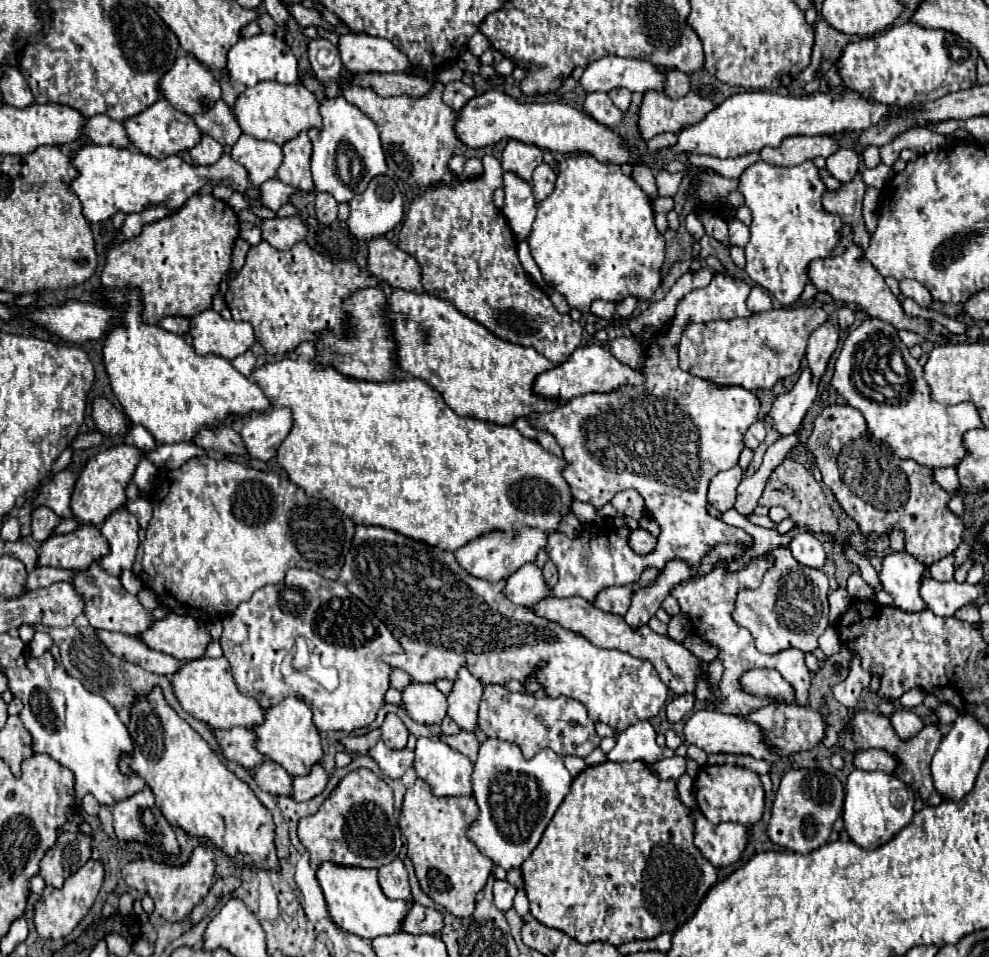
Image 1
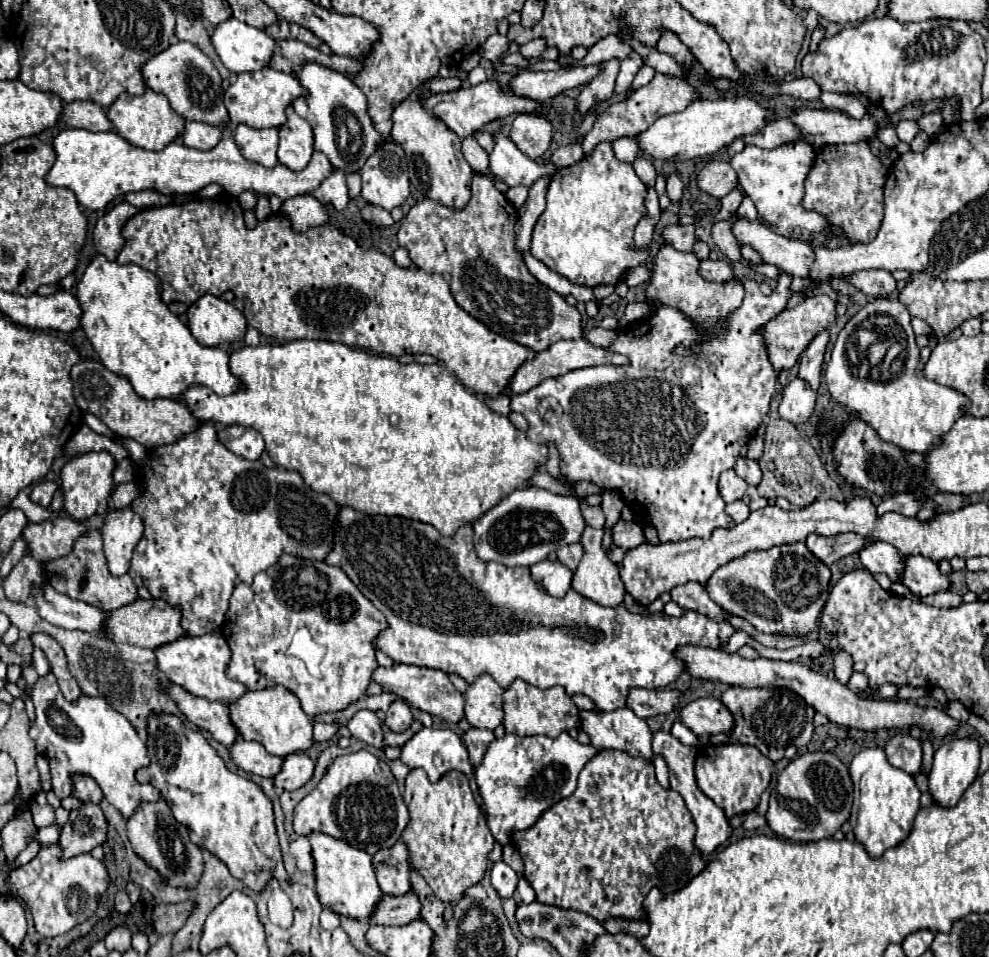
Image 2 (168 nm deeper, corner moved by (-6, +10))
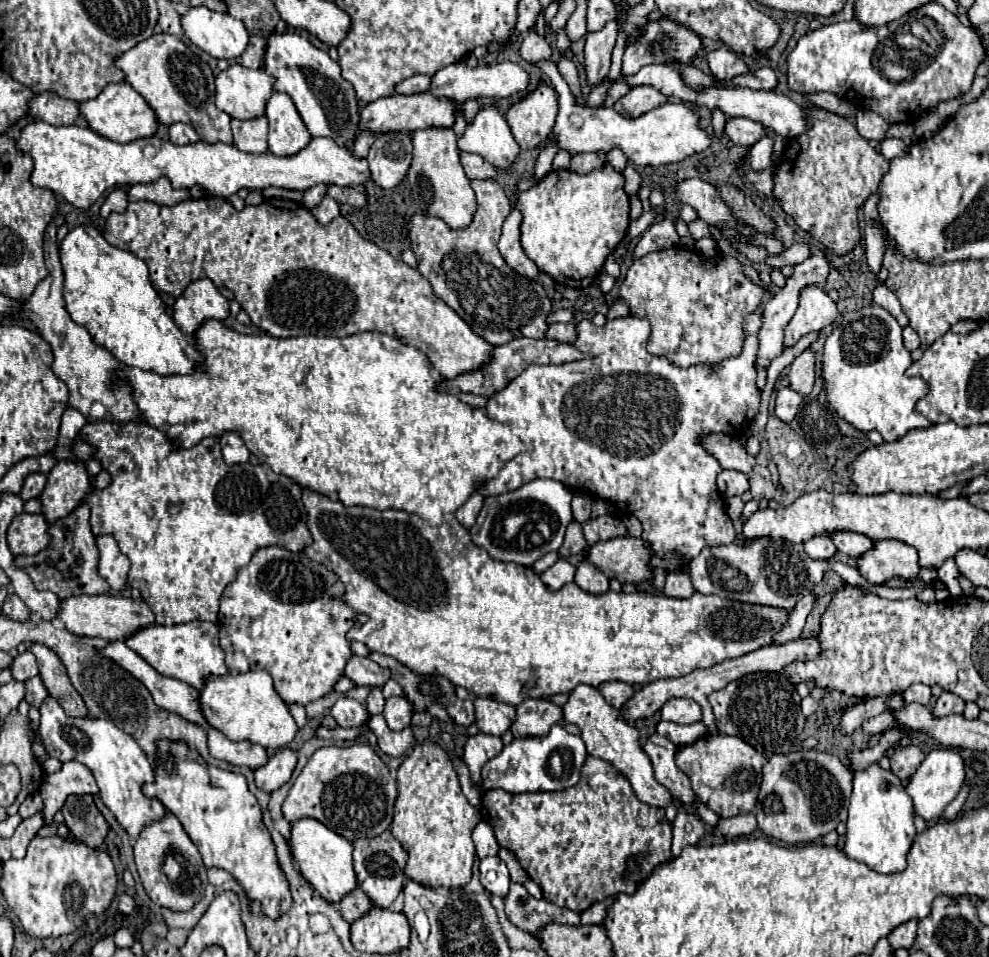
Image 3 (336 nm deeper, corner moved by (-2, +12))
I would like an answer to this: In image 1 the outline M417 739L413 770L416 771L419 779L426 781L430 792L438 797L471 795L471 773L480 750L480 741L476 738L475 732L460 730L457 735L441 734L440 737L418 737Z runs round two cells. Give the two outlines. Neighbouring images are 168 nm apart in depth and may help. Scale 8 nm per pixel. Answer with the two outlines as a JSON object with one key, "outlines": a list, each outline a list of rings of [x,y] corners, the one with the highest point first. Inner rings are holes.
{"outlines":[[[[462,731],[457,735],[447,736],[441,734],[440,741],[447,743],[456,751],[465,755],[472,764],[477,761],[480,750],[480,741],[476,738],[475,732]]],[[[437,736],[432,738],[418,737],[417,739],[413,770],[416,771],[419,779],[426,781],[430,792],[438,797],[471,795],[472,762],[462,753],[452,749],[447,743],[440,741]]]]}

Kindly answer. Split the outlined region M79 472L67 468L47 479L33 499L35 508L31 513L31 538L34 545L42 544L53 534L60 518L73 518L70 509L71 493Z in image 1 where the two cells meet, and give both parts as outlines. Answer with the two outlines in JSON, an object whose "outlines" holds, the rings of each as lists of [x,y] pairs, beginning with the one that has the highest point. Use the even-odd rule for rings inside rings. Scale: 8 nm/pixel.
{"outlines":[[[[67,468],[47,479],[46,485],[39,489],[38,495],[33,499],[35,506],[45,505],[59,518],[73,518],[70,499],[78,475],[77,470]]],[[[45,505],[35,506],[31,513],[31,538],[34,545],[42,544],[53,534],[54,528],[60,523],[60,518],[56,513],[45,507]]]]}

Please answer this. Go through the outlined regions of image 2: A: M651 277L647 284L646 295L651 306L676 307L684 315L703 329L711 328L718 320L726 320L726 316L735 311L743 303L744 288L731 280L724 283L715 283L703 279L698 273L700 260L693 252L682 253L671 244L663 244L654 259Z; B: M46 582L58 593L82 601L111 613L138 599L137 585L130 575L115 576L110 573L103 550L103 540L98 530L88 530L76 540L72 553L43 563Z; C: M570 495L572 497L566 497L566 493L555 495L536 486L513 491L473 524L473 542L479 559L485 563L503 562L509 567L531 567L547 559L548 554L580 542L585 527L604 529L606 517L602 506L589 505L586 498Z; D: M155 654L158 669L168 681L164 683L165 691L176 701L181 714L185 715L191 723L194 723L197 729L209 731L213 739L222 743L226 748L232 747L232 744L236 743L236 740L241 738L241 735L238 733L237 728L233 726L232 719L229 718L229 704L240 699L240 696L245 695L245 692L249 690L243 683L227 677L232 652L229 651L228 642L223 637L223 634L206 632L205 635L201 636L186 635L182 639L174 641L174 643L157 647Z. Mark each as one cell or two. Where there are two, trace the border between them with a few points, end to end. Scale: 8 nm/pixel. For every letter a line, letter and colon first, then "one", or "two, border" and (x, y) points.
A: one
B: one
C: two, border (579, 498), (580, 512), (587, 525)
D: two, border (167, 682), (177, 684), (196, 696), (203, 696), (209, 700), (228, 704)

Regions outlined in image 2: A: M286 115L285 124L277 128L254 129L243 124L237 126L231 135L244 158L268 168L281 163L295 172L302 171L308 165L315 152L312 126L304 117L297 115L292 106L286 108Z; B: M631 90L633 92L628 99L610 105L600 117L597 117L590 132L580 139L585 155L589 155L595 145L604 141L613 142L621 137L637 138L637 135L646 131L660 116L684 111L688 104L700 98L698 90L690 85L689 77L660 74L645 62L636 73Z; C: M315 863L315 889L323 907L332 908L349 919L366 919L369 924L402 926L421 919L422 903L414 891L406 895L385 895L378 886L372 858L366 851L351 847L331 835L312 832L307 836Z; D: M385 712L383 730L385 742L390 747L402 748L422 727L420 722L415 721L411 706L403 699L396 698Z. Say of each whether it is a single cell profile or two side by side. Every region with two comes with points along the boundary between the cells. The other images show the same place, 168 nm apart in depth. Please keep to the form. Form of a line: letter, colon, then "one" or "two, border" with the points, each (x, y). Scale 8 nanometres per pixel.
A: two, border (277, 128), (278, 143), (276, 146), (276, 156), (279, 162)
B: two, border (656, 72), (646, 84), (633, 90)
C: two, border (385, 895), (375, 906), (369, 920)
D: two, border (415, 721), (403, 732), (393, 732), (383, 724)

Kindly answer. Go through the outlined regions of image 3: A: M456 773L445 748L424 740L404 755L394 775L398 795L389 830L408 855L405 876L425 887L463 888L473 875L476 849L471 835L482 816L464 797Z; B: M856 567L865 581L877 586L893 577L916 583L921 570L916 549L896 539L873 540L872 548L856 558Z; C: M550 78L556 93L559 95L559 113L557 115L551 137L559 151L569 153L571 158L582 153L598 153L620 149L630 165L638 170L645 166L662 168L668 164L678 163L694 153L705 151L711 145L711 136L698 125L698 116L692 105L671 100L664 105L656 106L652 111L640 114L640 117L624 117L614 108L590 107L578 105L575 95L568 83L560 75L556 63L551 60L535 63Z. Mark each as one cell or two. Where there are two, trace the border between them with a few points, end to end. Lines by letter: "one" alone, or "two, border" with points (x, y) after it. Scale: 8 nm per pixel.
A: one
B: one
C: one

